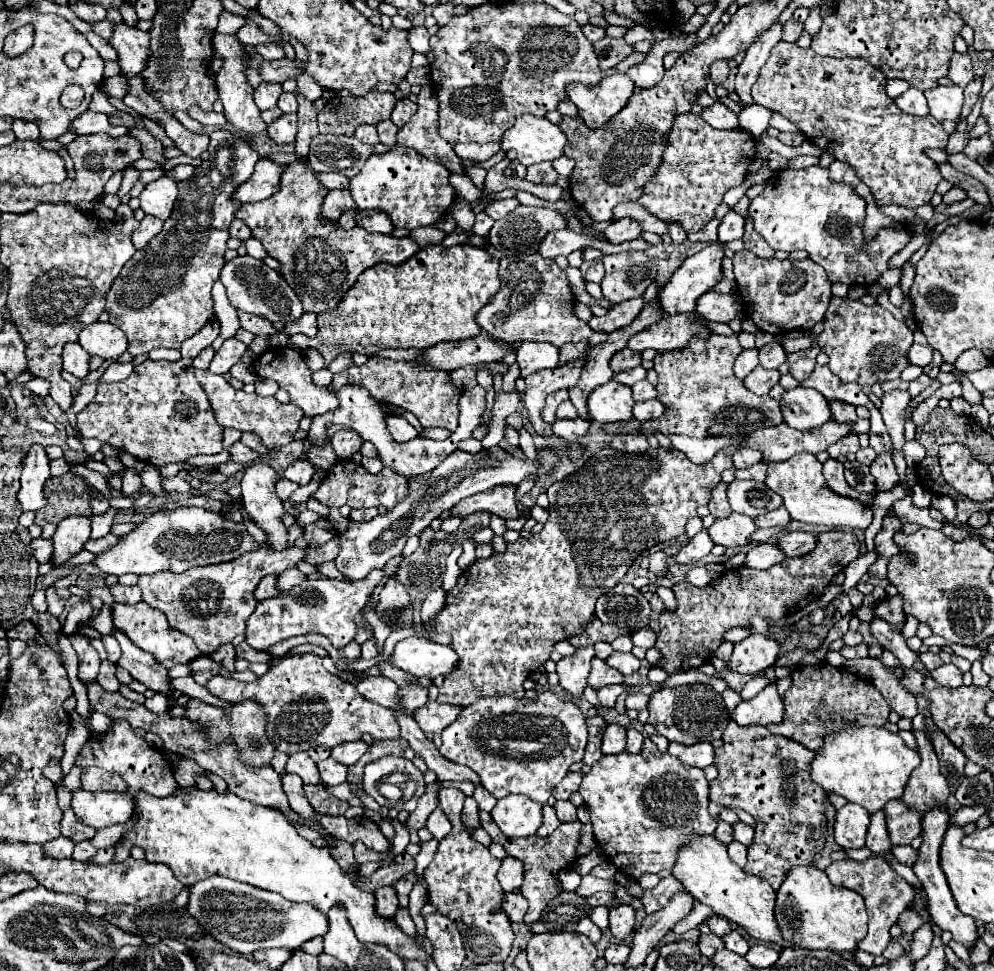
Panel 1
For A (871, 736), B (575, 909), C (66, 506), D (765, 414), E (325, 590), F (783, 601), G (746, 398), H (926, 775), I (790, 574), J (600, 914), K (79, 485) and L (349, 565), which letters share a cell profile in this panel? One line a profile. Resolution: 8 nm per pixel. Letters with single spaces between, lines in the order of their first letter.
A
B
C K
D G
E
F I
H
J
L

